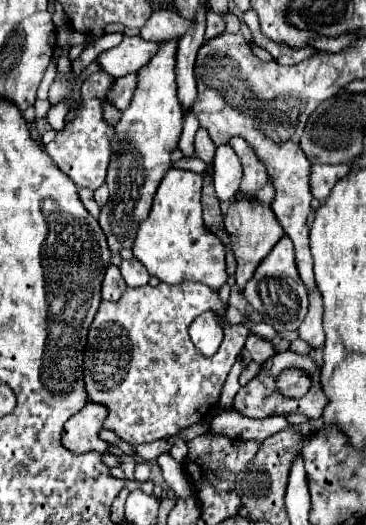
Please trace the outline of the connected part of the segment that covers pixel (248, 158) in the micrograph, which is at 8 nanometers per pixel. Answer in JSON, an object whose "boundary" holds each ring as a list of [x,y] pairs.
{"boundary":[[[240,136],[230,138],[228,144],[240,156],[242,166],[244,166],[244,178],[242,178],[240,190],[242,192],[258,192],[268,182],[268,174],[266,174],[264,164],[258,160],[254,148],[244,138],[240,138]]]}

